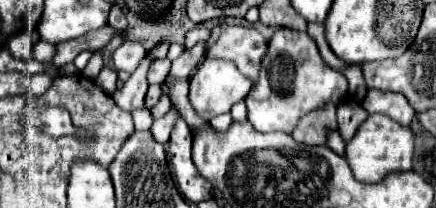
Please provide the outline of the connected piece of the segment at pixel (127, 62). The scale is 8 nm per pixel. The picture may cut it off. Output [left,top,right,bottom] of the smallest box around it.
[112,41,146,73]

